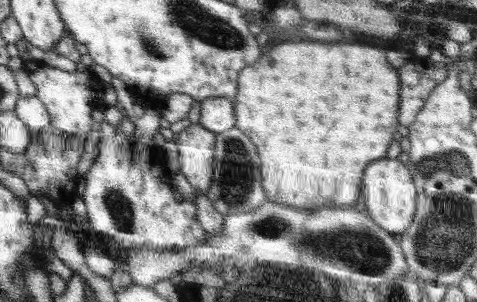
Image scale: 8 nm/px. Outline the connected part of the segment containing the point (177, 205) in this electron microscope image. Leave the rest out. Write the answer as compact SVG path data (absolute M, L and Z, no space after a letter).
M125 118L122 124L115 127L117 135L103 135L99 141L98 156L85 175L83 202L87 209L89 228L110 235L116 243L128 249L154 249L156 251L180 251L185 247L201 245L207 233L197 220L197 207L188 199L175 201L174 188L171 185L171 173L164 167L162 149L154 143L135 143L131 140L134 135L135 122Z

